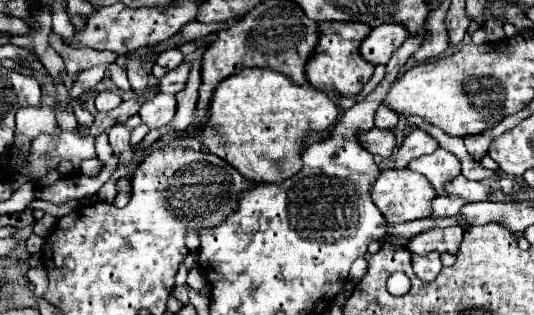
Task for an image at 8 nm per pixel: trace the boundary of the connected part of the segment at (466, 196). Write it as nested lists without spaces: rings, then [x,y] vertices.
[[[462,174],[456,176],[452,182],[448,182],[446,190],[448,190],[448,194],[460,196],[464,202],[478,202],[478,200],[490,200],[492,198],[492,188],[488,184],[466,180]]]

